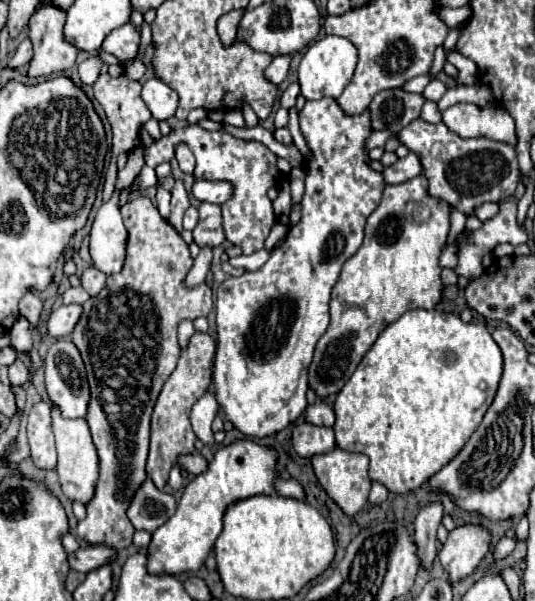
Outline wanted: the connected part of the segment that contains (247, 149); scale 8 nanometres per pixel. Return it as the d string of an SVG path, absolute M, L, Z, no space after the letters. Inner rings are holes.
M187 125L187 127L171 129L169 135L163 135L159 141L147 147L145 163L155 167L161 161L169 161L173 157L177 143L187 143L187 147L193 151L197 159L195 179L231 183L233 195L229 197L229 201L221 205L225 239L241 247L245 255L251 255L263 249L263 243L269 231L277 223L277 217L273 213L273 203L267 197L267 191L271 187L277 187L279 179L283 177L281 171L277 169L277 157L259 141L245 141L245 139L233 137L227 131L207 131L207 129L201 129L199 125Z

